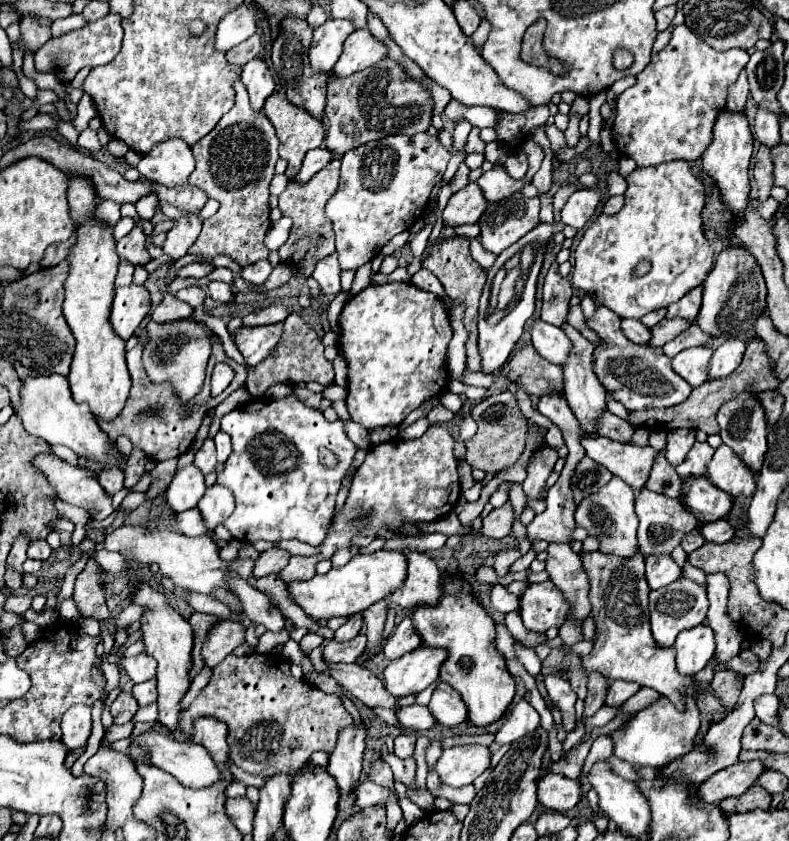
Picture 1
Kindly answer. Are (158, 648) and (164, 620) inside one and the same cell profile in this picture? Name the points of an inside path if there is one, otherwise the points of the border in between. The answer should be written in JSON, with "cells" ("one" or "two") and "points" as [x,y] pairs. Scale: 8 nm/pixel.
{"cells":"one","points":[[157,634]]}

